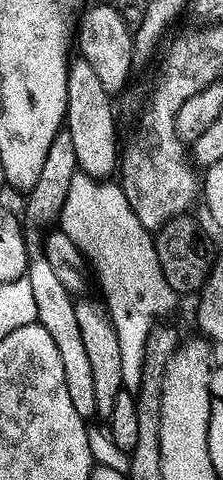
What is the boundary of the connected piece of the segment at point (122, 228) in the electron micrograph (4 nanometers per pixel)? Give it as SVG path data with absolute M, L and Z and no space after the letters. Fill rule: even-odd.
M78 173L70 181L70 193L66 193L64 208L60 210L59 230L64 231L70 241L80 250L88 263L92 262L100 274L100 287L104 290L102 302L108 316L112 318L114 329L118 333L118 349L122 352L122 381L124 390L137 392L142 381L143 355L146 353L147 339L161 321L167 320L168 314L176 307L177 292L172 291L162 273L162 265L158 265L158 253L153 232L147 231L138 221L134 209L130 209L130 201L126 201L126 193L119 182L101 181L86 174Z

